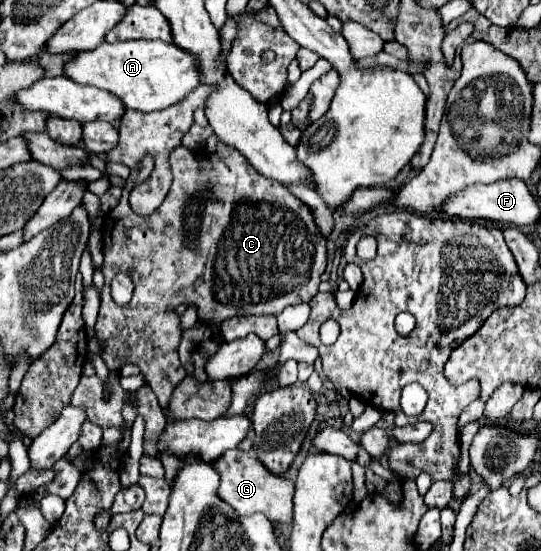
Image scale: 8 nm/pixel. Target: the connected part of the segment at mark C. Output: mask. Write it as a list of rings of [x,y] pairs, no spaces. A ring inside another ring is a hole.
[[[211,135],[199,151],[179,145],[169,153],[169,163],[173,171],[173,185],[159,209],[155,209],[149,217],[141,217],[131,211],[127,201],[129,191],[137,183],[143,183],[153,169],[153,157],[145,155],[139,165],[131,169],[119,205],[103,217],[101,233],[105,263],[101,271],[105,287],[101,291],[101,311],[95,327],[101,341],[105,341],[101,357],[109,371],[119,371],[127,363],[139,365],[161,407],[167,405],[167,397],[171,397],[171,389],[179,385],[179,379],[185,377],[178,355],[182,331],[180,315],[173,310],[177,305],[193,305],[199,319],[205,323],[221,323],[231,315],[279,315],[289,305],[307,303],[319,291],[321,275],[327,267],[327,241],[319,237],[319,229],[311,223],[307,207],[285,187],[255,171],[237,149]],[[271,257],[275,259],[277,269],[271,269]],[[117,273],[127,273],[135,283],[133,299],[123,307],[111,299],[109,289],[111,279]]]

